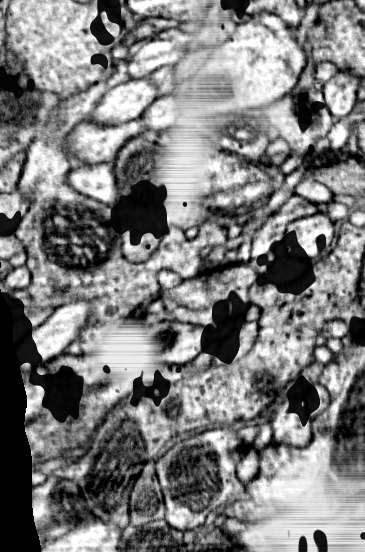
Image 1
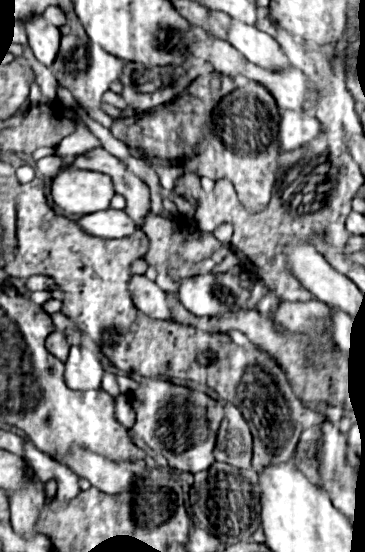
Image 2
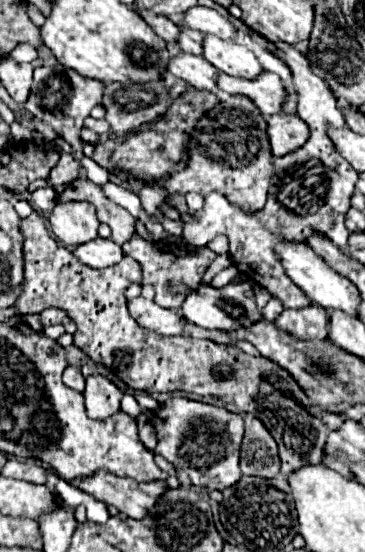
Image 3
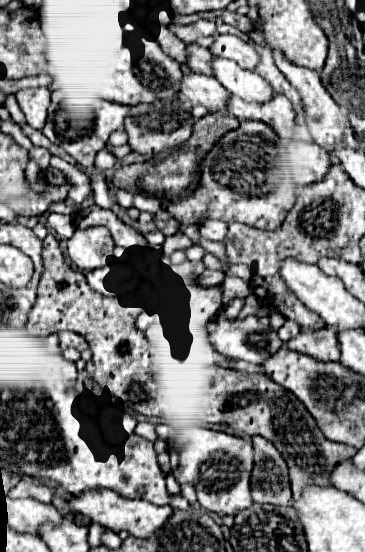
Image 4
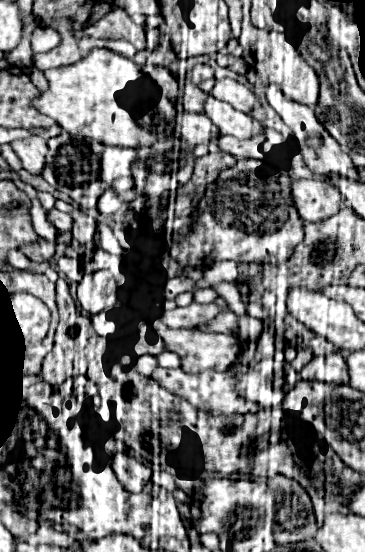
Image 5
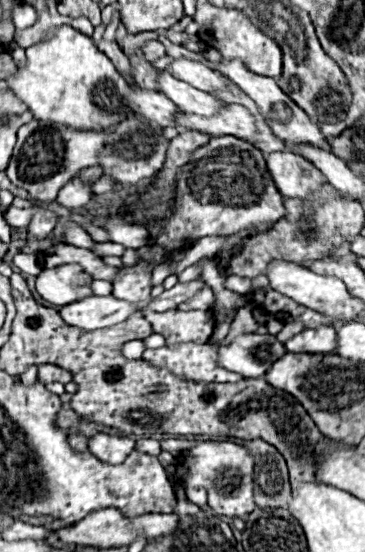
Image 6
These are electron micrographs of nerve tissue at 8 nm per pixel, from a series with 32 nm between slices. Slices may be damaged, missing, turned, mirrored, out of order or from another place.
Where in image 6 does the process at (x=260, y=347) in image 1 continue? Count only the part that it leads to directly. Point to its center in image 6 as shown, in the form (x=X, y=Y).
(x=130, y=394)

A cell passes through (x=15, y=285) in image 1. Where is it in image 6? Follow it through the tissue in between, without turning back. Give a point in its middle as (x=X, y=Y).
(x=361, y=247)

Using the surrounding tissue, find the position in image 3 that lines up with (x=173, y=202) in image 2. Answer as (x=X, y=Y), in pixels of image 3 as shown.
(x=157, y=223)

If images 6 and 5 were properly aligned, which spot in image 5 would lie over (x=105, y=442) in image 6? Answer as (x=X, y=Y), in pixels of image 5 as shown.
(x=125, y=464)

